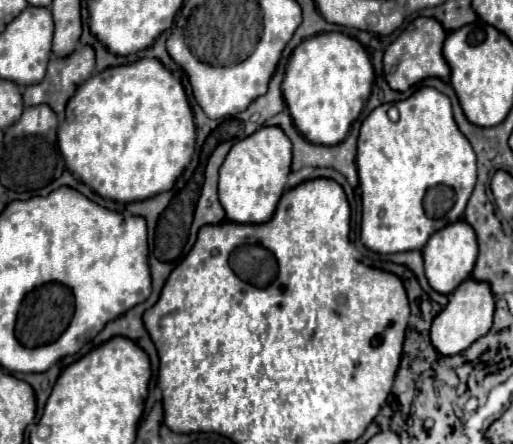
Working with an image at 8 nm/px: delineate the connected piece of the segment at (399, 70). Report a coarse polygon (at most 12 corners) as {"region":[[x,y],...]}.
{"region":[[416,17],[384,51],[394,91],[450,79],[440,21]]}

